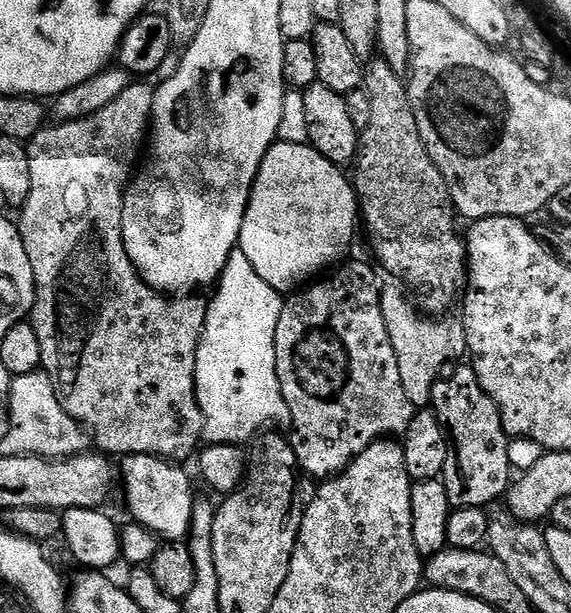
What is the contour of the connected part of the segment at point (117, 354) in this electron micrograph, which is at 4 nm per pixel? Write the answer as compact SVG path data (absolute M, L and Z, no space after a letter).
M148 83L128 85L126 91L122 91L122 95L114 99L114 103L102 107L102 111L94 111L94 115L86 115L86 119L49 124L39 129L32 140L27 142L26 148L30 159L30 195L19 210L18 228L22 243L26 247L26 255L30 255L30 267L34 267L36 302L32 304L30 322L41 343L43 372L47 373L58 395L58 403L62 403L62 411L66 411L66 415L70 415L78 424L84 426L91 444L105 455L115 455L120 459L134 455L150 455L165 458L173 463L184 463L192 452L192 456L197 452L204 436L204 416L196 398L196 356L206 327L208 301L200 298L203 297L200 295L168 296L159 293L140 278L134 263L130 263L130 255L126 255L122 239L124 191L128 188L128 182L132 180L134 170L137 168L136 156L139 155L143 145L145 148L156 98L156 89L144 84Z

